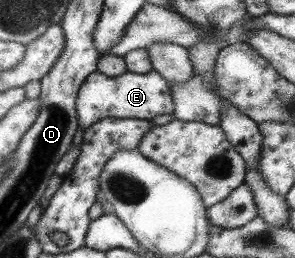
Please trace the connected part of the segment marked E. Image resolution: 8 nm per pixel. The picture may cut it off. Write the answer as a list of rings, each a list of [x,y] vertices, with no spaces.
[[[153,70],[142,75],[126,72],[111,78],[94,72],[79,86],[74,107],[79,130],[83,133],[93,122],[103,117],[149,121],[157,115],[170,115],[173,103],[168,83]]]

